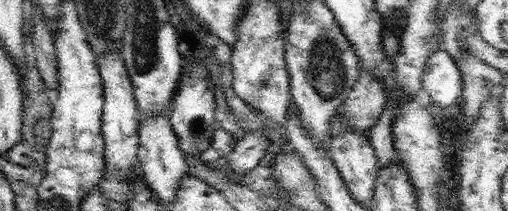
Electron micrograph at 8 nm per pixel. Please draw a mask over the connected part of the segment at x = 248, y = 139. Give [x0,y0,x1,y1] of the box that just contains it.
[228,130,270,175]

